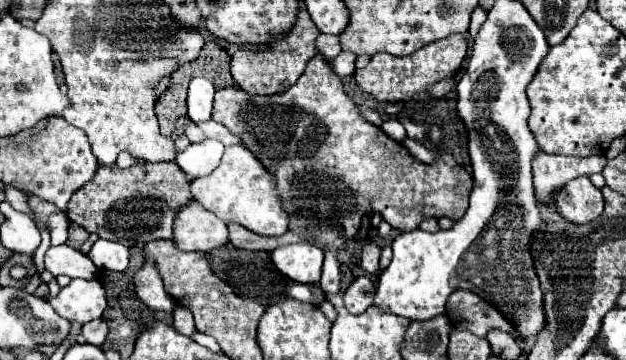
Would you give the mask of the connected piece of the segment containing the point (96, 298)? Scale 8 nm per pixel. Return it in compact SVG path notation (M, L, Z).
M73 278L61 288L59 296L49 300L49 304L67 320L77 320L81 324L101 318L105 310L105 290L97 280Z

